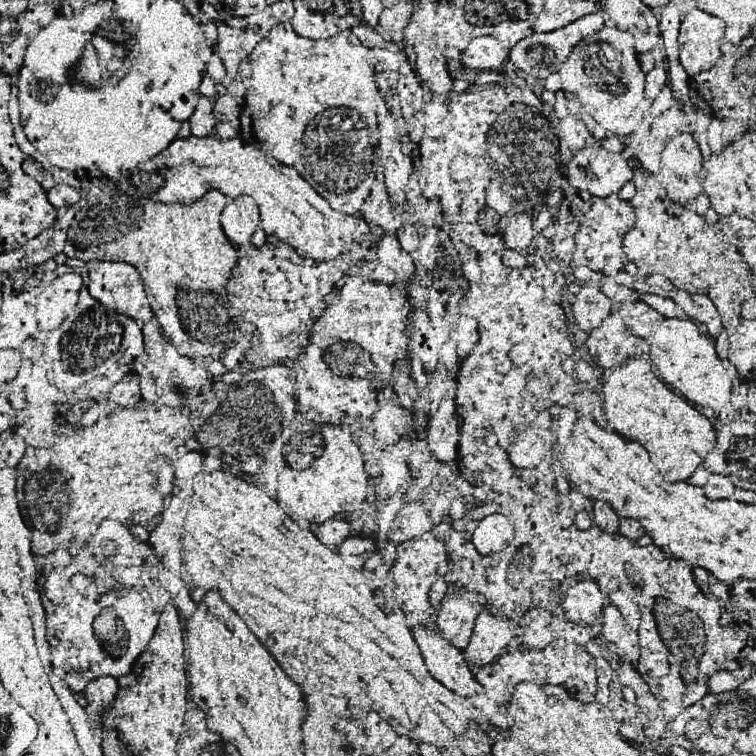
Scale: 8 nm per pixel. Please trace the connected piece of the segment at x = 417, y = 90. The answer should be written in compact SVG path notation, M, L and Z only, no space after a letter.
M404 61L400 65L398 95L400 95L400 107L402 107L402 115L404 117L414 115L422 107L422 101L424 101L422 83L420 83L416 71L412 69L412 65L408 61Z

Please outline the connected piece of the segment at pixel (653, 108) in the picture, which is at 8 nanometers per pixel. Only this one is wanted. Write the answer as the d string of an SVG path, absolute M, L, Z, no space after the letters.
M666 85L666 87L658 93L658 97L650 103L650 113L652 113L652 115L660 115L662 111L670 109L672 105L674 105L674 93L672 93L672 89Z

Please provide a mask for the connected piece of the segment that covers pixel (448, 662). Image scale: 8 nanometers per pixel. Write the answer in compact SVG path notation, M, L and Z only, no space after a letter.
M418 625L412 633L426 669L436 681L466 697L480 689L476 675L470 671L462 651L456 645L444 641L444 637L440 637L440 633L436 633L430 625Z

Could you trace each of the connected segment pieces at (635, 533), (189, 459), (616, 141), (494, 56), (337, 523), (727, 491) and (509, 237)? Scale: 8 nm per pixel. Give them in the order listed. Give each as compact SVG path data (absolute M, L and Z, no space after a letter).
M622 519L618 531L620 531L624 537L636 541L636 539L640 537L640 533L642 533L642 525L640 525L640 521L636 521L636 519Z
M186 453L176 463L176 469L174 469L176 479L192 479L196 473L202 471L202 463L204 463L202 453Z
M608 135L604 141L600 141L600 145L608 151L622 151L624 149L624 143L626 139L624 137L618 137L618 135Z
M476 37L462 55L462 63L470 69L498 69L506 59L506 51L494 37Z
M336 515L336 517L330 517L318 531L316 531L316 537L320 541L324 541L324 545L328 547L336 547L340 541L344 541L346 537L350 535L350 523L344 515Z
M710 475L708 481L706 481L706 485L702 487L702 493L708 499L726 499L726 497L732 497L734 487L732 487L732 483L726 477L722 477L722 475Z
M516 215L510 217L508 227L504 231L504 243L508 249L512 251L522 251L524 247L530 245L530 241L534 239L534 229L532 229L532 221L528 215Z

